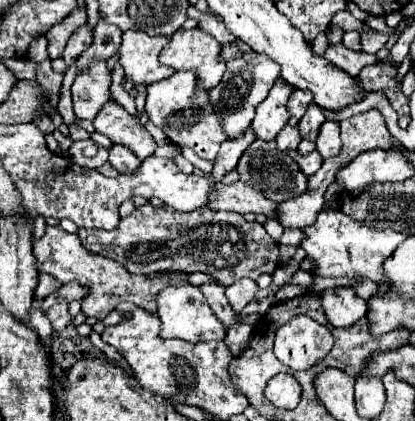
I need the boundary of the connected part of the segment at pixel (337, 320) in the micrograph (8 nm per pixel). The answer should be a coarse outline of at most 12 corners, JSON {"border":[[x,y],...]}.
{"border":[[351,287],[321,293],[333,327],[351,327],[367,303]]}

